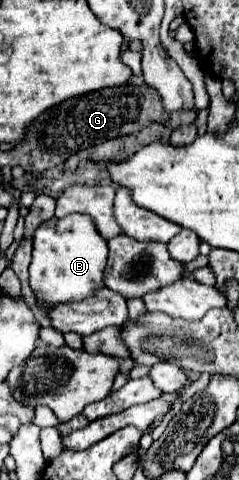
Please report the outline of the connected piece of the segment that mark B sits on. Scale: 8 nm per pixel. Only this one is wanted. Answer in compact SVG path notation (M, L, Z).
M73 213L63 219L53 217L41 223L33 235L33 259L29 265L29 287L37 307L43 313L49 313L55 305L93 297L105 287L103 271L107 267L107 255L107 239L97 231L97 225L89 215Z

